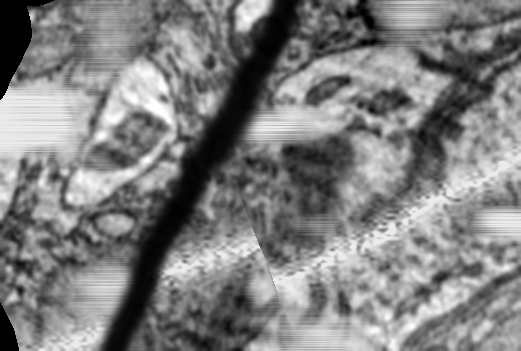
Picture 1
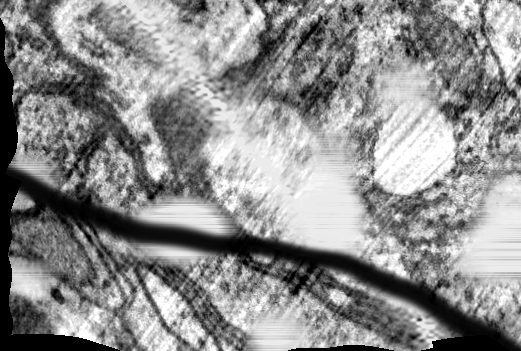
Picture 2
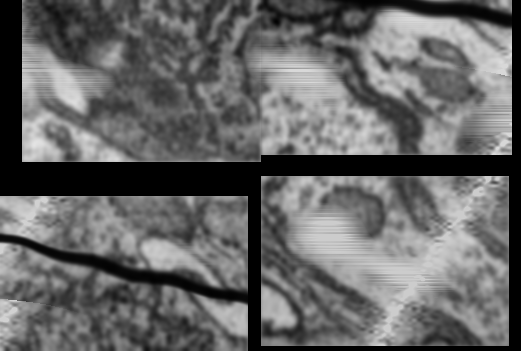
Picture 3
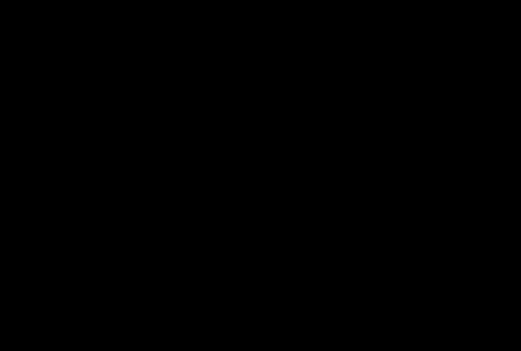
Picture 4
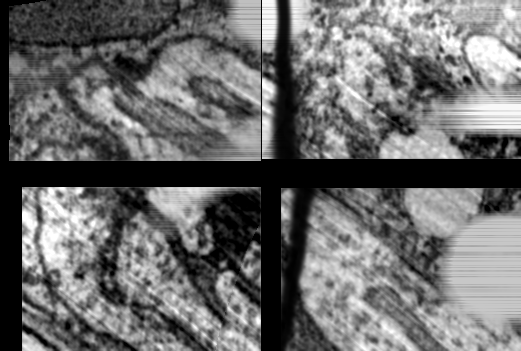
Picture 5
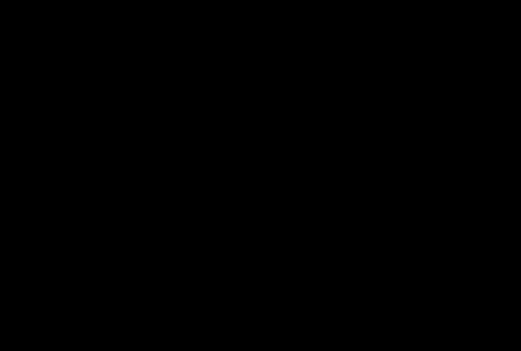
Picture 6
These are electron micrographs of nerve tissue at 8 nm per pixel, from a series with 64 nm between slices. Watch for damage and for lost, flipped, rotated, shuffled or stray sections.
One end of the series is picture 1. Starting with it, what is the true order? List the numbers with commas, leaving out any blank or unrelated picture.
1, 3, 5, 2

